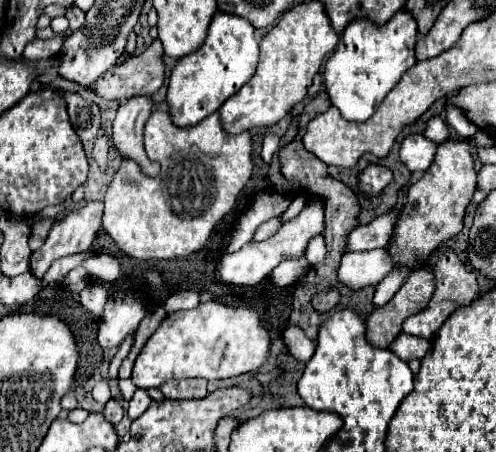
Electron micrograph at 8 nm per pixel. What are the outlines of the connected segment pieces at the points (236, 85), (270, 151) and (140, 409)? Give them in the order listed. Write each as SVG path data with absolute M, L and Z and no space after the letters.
M216 12L204 44L178 60L170 74L168 104L172 120L178 126L192 126L216 112L226 98L238 92L254 74L258 64L258 40L254 38L254 26L236 14Z
M266 134L264 142L262 142L262 158L264 158L264 162L272 160L272 156L278 152L278 146L280 146L280 138L274 136L274 134Z
M138 388L136 392L134 392L134 396L132 396L132 400L130 400L130 406L128 406L128 416L130 416L130 420L134 420L134 418L138 418L140 414L144 414L146 412L146 408L150 406L150 396L148 396L148 392L146 390L142 390L142 388Z

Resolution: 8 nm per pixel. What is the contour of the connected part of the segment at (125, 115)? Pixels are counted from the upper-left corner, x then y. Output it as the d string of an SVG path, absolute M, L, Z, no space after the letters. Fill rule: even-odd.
M132 96L120 104L114 124L112 124L112 144L120 150L122 156L136 160L148 176L156 176L160 168L146 158L142 146L142 130L150 118L154 102L150 96Z

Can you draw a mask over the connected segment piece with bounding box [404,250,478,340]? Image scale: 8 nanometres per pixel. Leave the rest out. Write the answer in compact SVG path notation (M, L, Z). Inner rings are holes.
M446 250L440 260L434 264L432 268L432 274L434 274L434 284L436 284L436 290L434 290L434 296L432 300L428 302L428 306L414 314L414 316L408 316L404 320L404 332L408 334L414 334L414 336L422 336L422 338L432 338L436 334L436 330L442 326L442 322L460 306L466 306L468 302L472 302L476 296L478 296L478 280L476 280L476 274L470 272L460 260L458 256L454 254L454 250Z

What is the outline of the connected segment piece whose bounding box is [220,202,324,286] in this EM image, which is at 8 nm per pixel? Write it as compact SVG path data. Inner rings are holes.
M318 202L316 204L306 204L304 210L282 224L282 228L262 240L262 242L250 242L248 246L242 246L238 252L232 252L232 254L224 254L222 260L220 260L220 278L222 282L226 284L234 284L234 286L256 286L262 278L266 278L282 260L286 258L296 258L300 256L306 246L308 246L308 240L314 236L314 234L322 234L324 230L324 206L320 206Z

